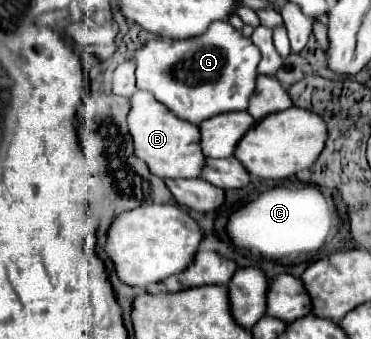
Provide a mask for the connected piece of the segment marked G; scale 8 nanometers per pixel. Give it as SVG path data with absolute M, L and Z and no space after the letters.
M215 21L205 35L187 39L187 41L171 41L171 39L151 39L135 53L137 63L137 87L151 91L157 101L169 107L179 119L201 125L207 117L215 117L219 113L231 111L247 111L251 93L255 93L257 81L257 65L261 61L259 49L255 49L251 39L245 39L241 31L233 29L227 21Z

